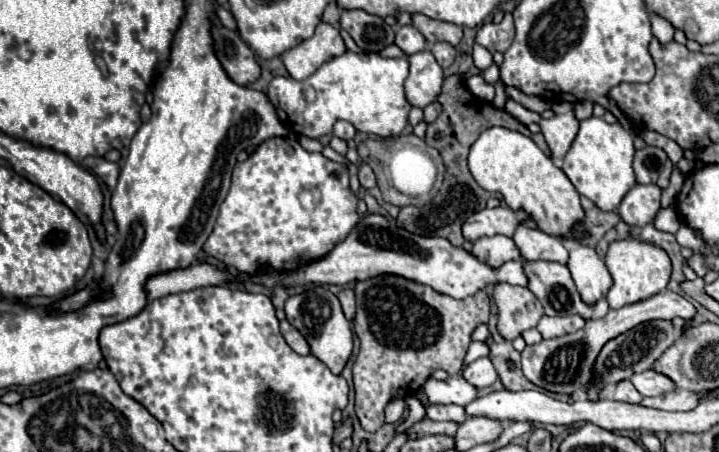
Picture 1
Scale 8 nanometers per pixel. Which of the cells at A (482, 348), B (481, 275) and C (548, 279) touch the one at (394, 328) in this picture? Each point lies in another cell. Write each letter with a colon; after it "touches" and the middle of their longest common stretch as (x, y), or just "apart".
A: touches (465, 354)
B: touches (420, 283)
C: apart

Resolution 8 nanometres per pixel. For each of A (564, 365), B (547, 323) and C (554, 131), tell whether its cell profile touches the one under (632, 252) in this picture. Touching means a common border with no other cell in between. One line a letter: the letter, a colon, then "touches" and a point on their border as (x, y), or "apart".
A: touches (639, 300)
B: apart
C: apart

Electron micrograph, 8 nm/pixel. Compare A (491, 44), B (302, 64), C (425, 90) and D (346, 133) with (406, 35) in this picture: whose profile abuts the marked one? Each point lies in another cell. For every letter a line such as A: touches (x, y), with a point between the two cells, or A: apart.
A: apart
B: apart
C: touches (417, 52)
D: apart

